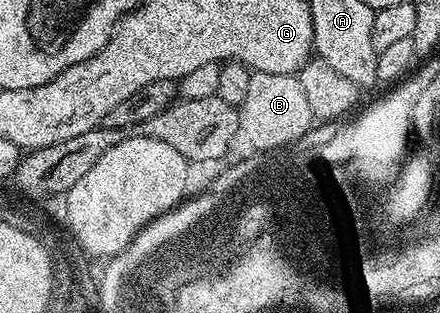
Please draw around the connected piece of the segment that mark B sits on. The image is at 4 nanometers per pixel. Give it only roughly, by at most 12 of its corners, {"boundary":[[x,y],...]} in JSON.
{"boundary":[[252,72],[242,139],[263,154],[316,123],[298,75]]}

